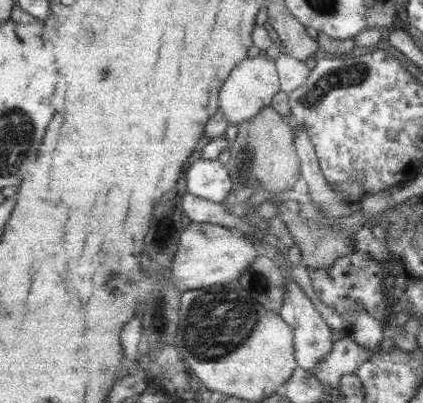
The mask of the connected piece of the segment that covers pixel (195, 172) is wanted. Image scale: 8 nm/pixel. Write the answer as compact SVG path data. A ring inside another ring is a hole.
M199 158L187 171L187 180L190 194L217 203L225 203L231 193L234 193L235 179L230 174L228 165L219 160Z

